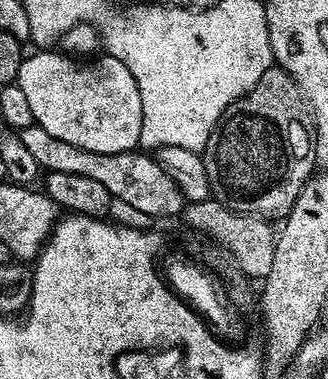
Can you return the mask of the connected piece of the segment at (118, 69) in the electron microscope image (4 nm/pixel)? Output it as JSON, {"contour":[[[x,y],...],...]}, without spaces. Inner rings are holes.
{"contour":[[[59,50],[35,51],[39,52],[33,53],[32,56],[31,53],[24,55],[17,83],[21,94],[25,94],[31,119],[36,125],[44,128],[53,138],[60,139],[61,142],[71,143],[83,151],[97,154],[117,154],[132,150],[138,145],[141,134],[141,94],[125,62],[106,54],[100,55],[100,60],[91,58],[84,62]]]}

